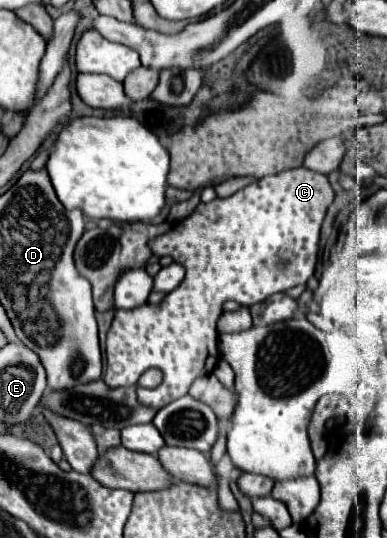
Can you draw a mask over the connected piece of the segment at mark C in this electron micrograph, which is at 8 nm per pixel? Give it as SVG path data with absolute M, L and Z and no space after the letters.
M301 166L273 176L265 176L253 186L247 186L245 190L239 190L229 198L215 198L209 204L201 202L193 210L193 214L183 218L173 230L169 230L163 236L157 236L151 242L153 254L155 256L169 254L175 262L185 266L187 270L185 278L157 306L145 304L133 310L115 312L111 332L107 334L107 350L105 350L107 364L103 372L103 382L109 388L133 386L137 384L139 376L145 370L157 368L163 372L163 382L157 388L137 388L139 404L159 410L167 402L185 396L191 382L199 376L211 374L219 362L215 324L223 312L225 302L235 300L241 306L251 306L263 302L271 294L285 292L293 286L305 284L313 276L317 254L319 254L321 224L333 200L335 194L327 176Z

